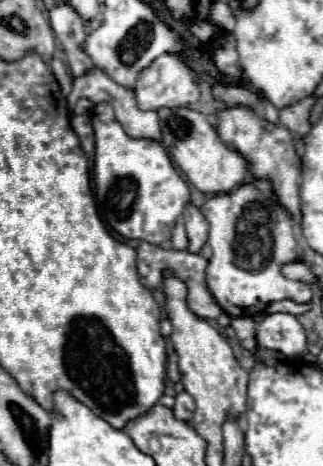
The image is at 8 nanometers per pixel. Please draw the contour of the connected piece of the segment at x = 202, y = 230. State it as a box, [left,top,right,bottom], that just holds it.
[184,203,208,253]

